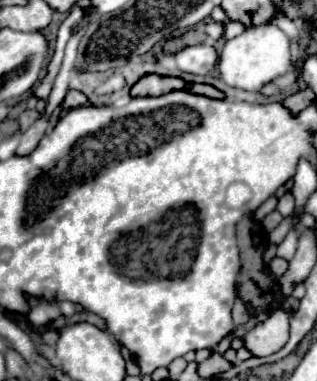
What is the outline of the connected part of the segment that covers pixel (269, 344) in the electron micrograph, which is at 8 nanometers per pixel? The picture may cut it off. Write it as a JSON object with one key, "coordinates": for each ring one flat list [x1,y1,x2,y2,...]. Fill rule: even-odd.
{"coordinates":[[284,308,275,310,264,322,258,322,254,330,248,330,248,342,244,342,244,348,254,356,270,356,278,352,288,342,288,320,290,314]]}

